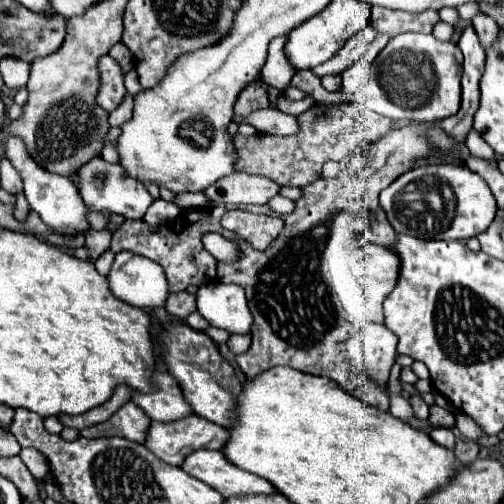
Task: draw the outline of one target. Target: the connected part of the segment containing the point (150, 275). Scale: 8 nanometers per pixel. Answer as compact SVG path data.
M121 252L109 272L111 292L137 308L161 308L169 296L169 286L163 268L131 252Z

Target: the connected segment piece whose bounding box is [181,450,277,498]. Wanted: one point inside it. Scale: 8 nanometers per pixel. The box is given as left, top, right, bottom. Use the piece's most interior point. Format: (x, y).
(209, 466)

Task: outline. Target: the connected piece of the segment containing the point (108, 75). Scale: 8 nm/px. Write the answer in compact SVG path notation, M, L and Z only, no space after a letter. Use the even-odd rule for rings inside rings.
M103 56L99 60L99 70L101 70L101 88L99 88L99 94L97 94L97 102L107 112L113 112L125 96L123 72L111 56Z

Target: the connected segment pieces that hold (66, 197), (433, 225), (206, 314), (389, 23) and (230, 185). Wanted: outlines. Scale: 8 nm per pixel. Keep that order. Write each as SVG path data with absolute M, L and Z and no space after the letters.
M9 138L5 144L5 152L7 152L11 164L17 168L17 172L23 178L25 198L27 198L31 210L35 210L41 216L41 220L47 224L49 230L53 230L55 234L61 234L65 238L77 238L77 236L85 236L91 232L91 226L87 222L87 208L81 204L81 198L77 196L77 186L71 178L49 176L49 172L41 170L41 166L35 164L35 160L31 160L29 154L25 152L23 140Z
M433 164L433 166L421 166L421 168L413 168L411 172L405 172L389 188L385 188L380 193L379 204L387 212L387 218L395 228L395 232L409 234L415 238L425 238L425 240L467 240L471 236L485 232L497 212L497 204L487 182L479 174L471 172L469 168L453 166L453 164L439 164L439 166Z
M219 280L203 284L197 290L197 310L215 328L223 328L231 334L247 334L253 324L253 316L247 306L247 298L241 286L223 284Z
M373 6L371 14L371 24L377 34L389 34L397 36L403 32L423 32L431 34L433 26L439 22L439 12L421 12L421 14L411 14L403 10L389 10L381 6Z
M233 172L205 190L205 196L215 204L267 204L279 194L279 184L269 178Z

